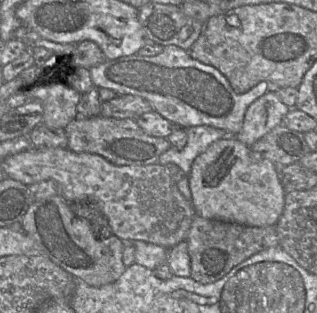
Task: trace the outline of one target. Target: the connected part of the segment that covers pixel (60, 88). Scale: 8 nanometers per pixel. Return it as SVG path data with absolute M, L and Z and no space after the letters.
M53 67L44 78L44 85L31 89L32 99L43 106L42 123L45 126L65 129L69 122L76 118L76 107L81 94L66 84L63 67Z

